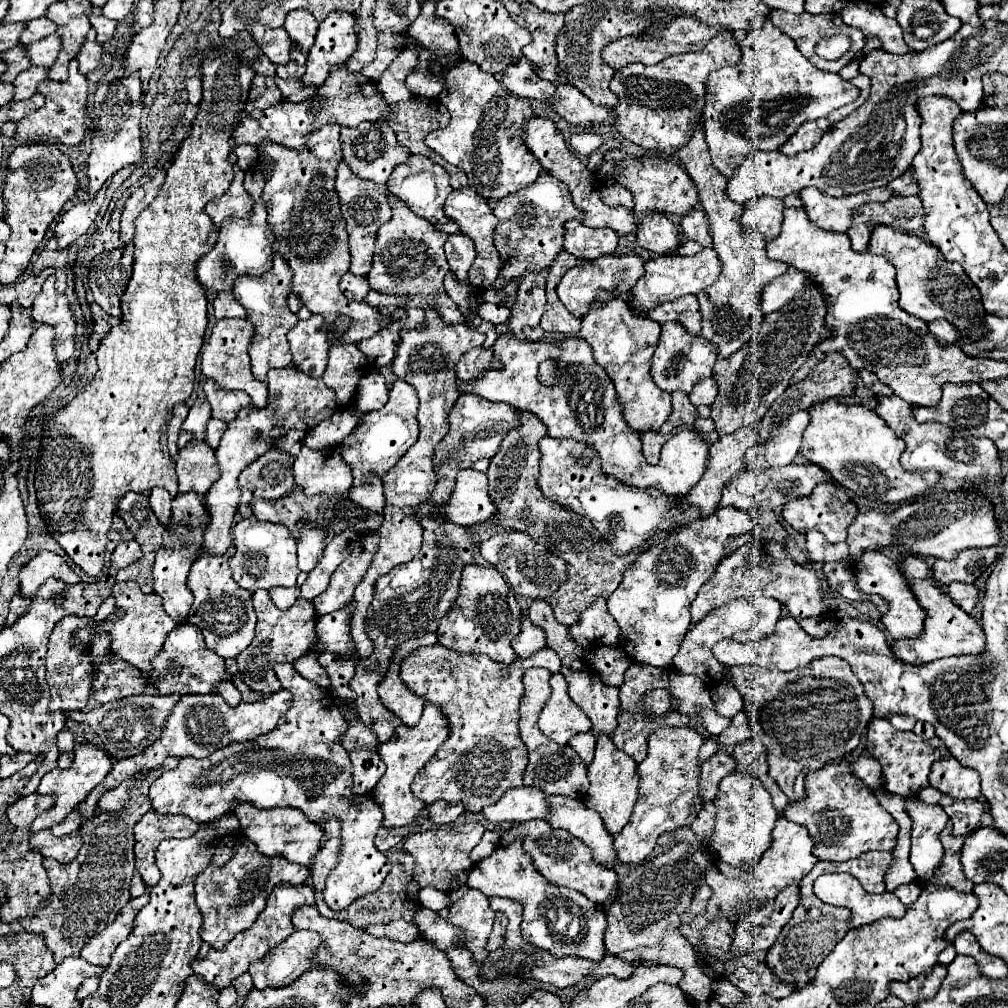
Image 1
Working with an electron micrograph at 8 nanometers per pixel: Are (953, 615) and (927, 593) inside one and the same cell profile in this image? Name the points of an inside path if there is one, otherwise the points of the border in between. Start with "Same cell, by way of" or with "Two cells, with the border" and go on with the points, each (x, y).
Same cell, by way of (941, 604)

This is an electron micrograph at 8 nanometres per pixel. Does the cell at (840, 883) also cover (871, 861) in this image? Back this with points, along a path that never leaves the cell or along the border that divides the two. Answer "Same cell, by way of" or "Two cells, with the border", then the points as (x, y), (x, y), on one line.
Two cells, with the border (816, 880), (822, 874), (849, 873), (849, 875), (855, 876), (858, 879), (861, 887), (866, 892), (883, 894), (885, 891)

